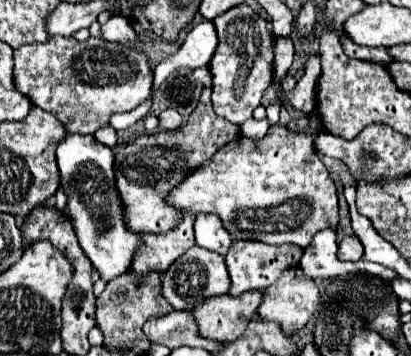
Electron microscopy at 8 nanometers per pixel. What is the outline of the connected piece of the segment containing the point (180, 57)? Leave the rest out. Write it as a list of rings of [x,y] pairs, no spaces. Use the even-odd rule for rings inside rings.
[[[201,22],[197,26],[191,28],[191,32],[187,34],[181,50],[159,62],[159,66],[155,68],[155,74],[153,74],[153,96],[155,92],[159,90],[161,82],[177,68],[181,66],[187,66],[187,68],[197,68],[197,66],[207,66],[213,58],[213,50],[215,46],[219,44],[219,38],[215,34],[215,24],[213,22]]]

